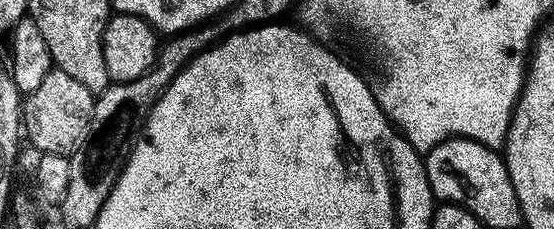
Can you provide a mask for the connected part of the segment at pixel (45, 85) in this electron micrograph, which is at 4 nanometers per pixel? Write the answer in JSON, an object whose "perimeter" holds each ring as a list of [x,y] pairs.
{"perimeter":[[[53,67],[42,79],[34,91],[27,94],[26,100],[22,105],[22,133],[30,144],[36,148],[37,154],[41,153],[63,153],[71,155],[84,140],[90,115],[92,114],[92,103],[94,94],[78,79],[71,75],[66,75],[66,71]]]}

